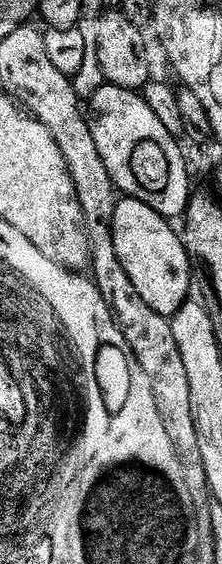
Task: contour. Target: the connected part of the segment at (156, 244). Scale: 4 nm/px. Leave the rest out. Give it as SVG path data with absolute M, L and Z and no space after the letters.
M124 196L115 206L115 214L112 219L113 247L115 259L120 270L127 272L130 288L137 291L139 298L153 311L157 311L162 317L171 319L179 312L179 308L189 300L187 293L191 289L191 264L187 246L183 244L183 238L178 232L171 230L172 222L153 211L143 201L136 197Z

